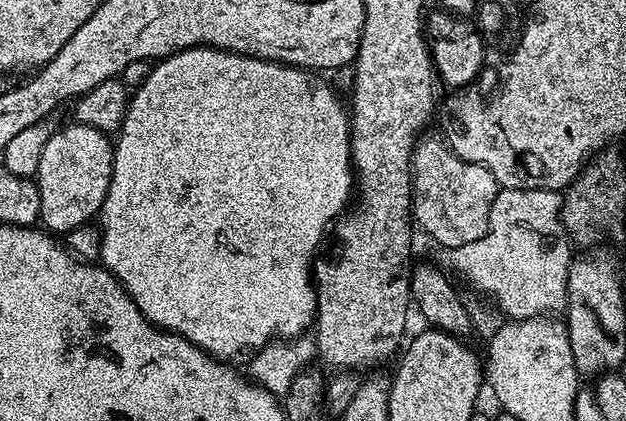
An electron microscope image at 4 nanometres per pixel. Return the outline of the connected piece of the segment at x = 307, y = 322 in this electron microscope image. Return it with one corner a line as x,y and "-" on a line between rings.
188,47
186,51
177,51
166,59
154,62
150,67
153,68
150,69
149,76
138,85
137,92
134,90
130,94
129,102
125,108
125,119
121,122
120,131
116,132
115,135
111,185
107,189
107,197
99,212
99,226
101,228
100,262
106,271
111,272
121,282
121,288
129,294
131,301
135,301
135,305
143,313
143,317
147,317
149,323
155,324
163,331
169,331
173,335
181,335
183,338
191,340
196,347
203,349
213,358
221,360
222,363
241,365
252,359
258,351
262,351
266,345
274,342
274,340
288,341
304,336
308,332
305,330
308,327
310,330
314,326
319,295
314,284
313,287
309,284
309,274
313,271
313,258
317,255
317,246
320,245
321,238
324,237
325,230
329,227
329,222
331,222
331,227
334,220
350,206
351,196
355,191
353,150
349,147
351,115
346,104
344,107
340,97
321,80
324,78
320,74
310,73
303,67
290,67
287,63
276,63
270,59
257,59
254,55
240,55
234,51
223,51
220,47

